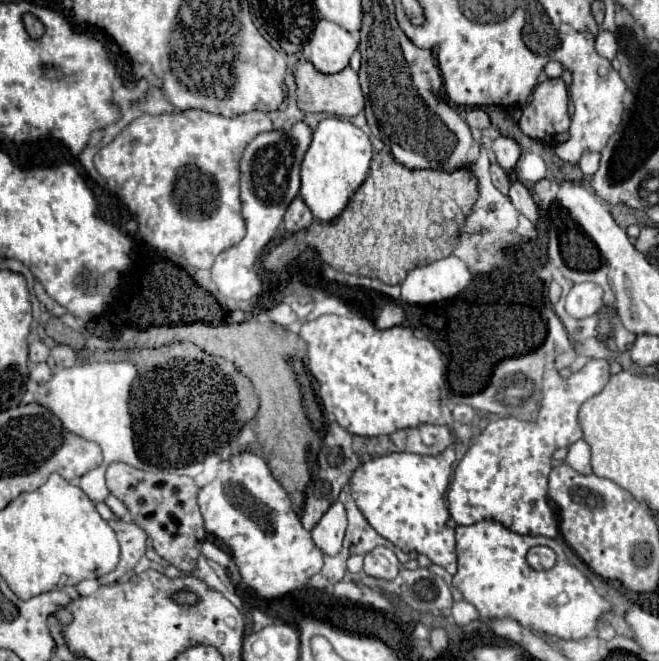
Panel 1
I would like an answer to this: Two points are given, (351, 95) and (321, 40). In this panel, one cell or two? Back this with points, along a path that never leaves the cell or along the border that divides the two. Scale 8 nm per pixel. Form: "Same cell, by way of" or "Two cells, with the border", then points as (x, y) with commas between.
Two cells, with the border (307, 55), (310, 62), (320, 72), (324, 72), (327, 75), (341, 72), (349, 65)

